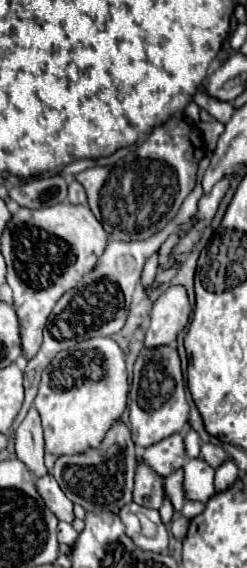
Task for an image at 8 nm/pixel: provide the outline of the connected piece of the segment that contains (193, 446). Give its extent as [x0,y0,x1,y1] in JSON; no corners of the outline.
[184,430,200,458]

